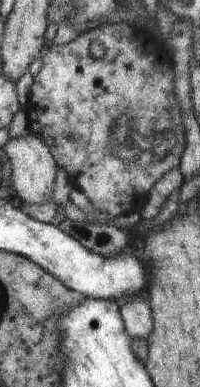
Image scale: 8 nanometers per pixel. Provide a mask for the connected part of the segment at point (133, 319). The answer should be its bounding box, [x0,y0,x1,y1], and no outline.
[119,298,152,340]

